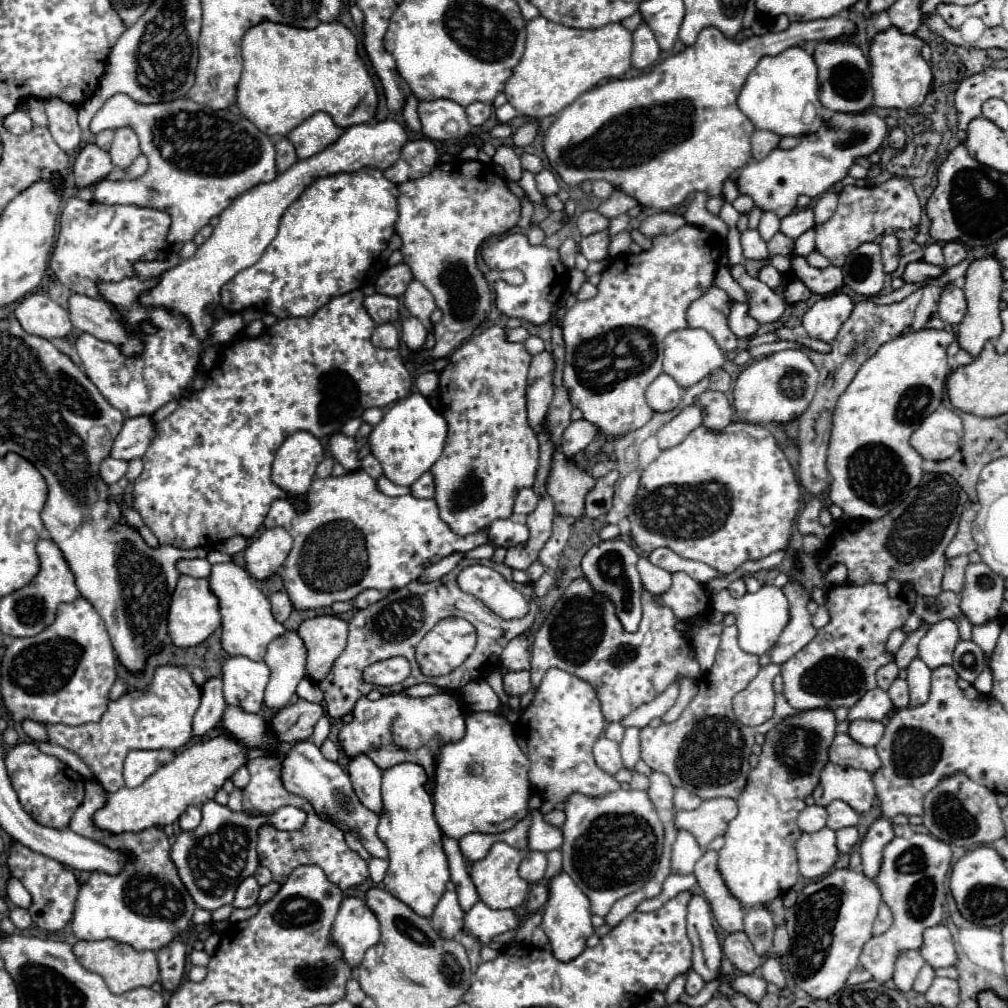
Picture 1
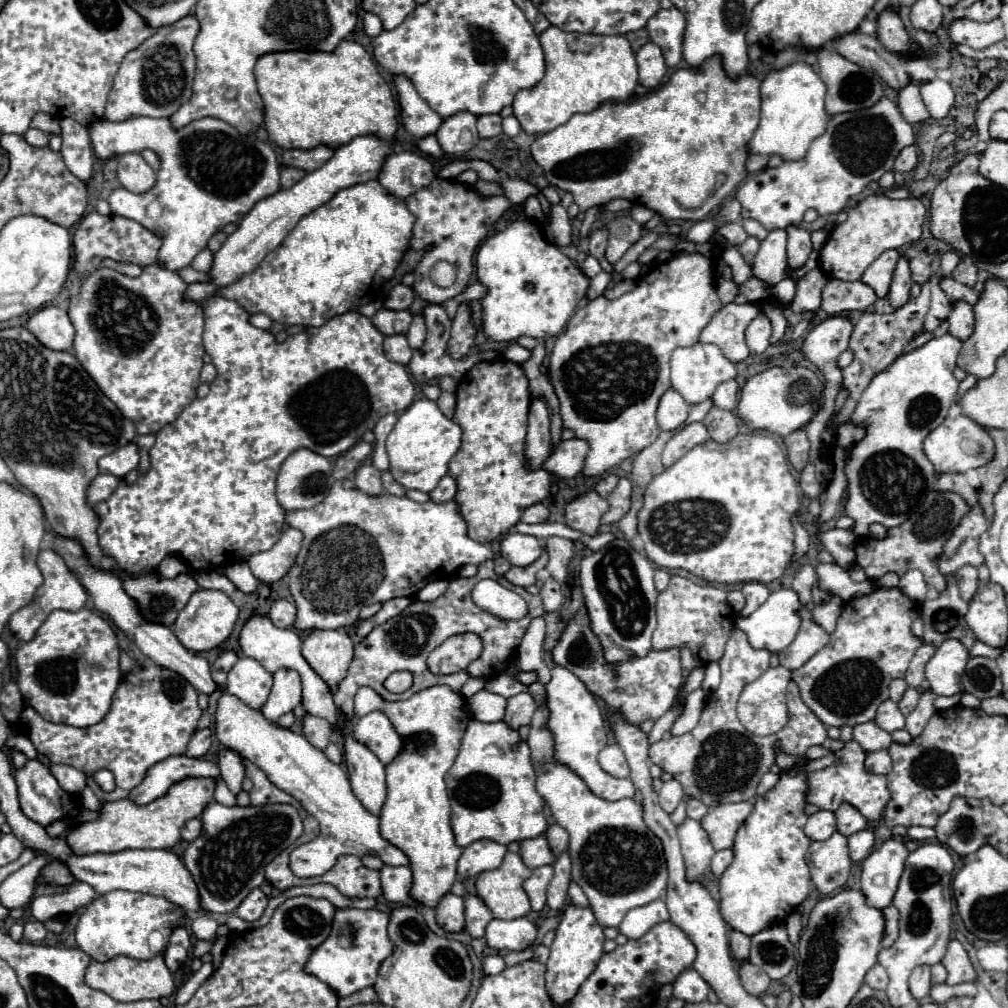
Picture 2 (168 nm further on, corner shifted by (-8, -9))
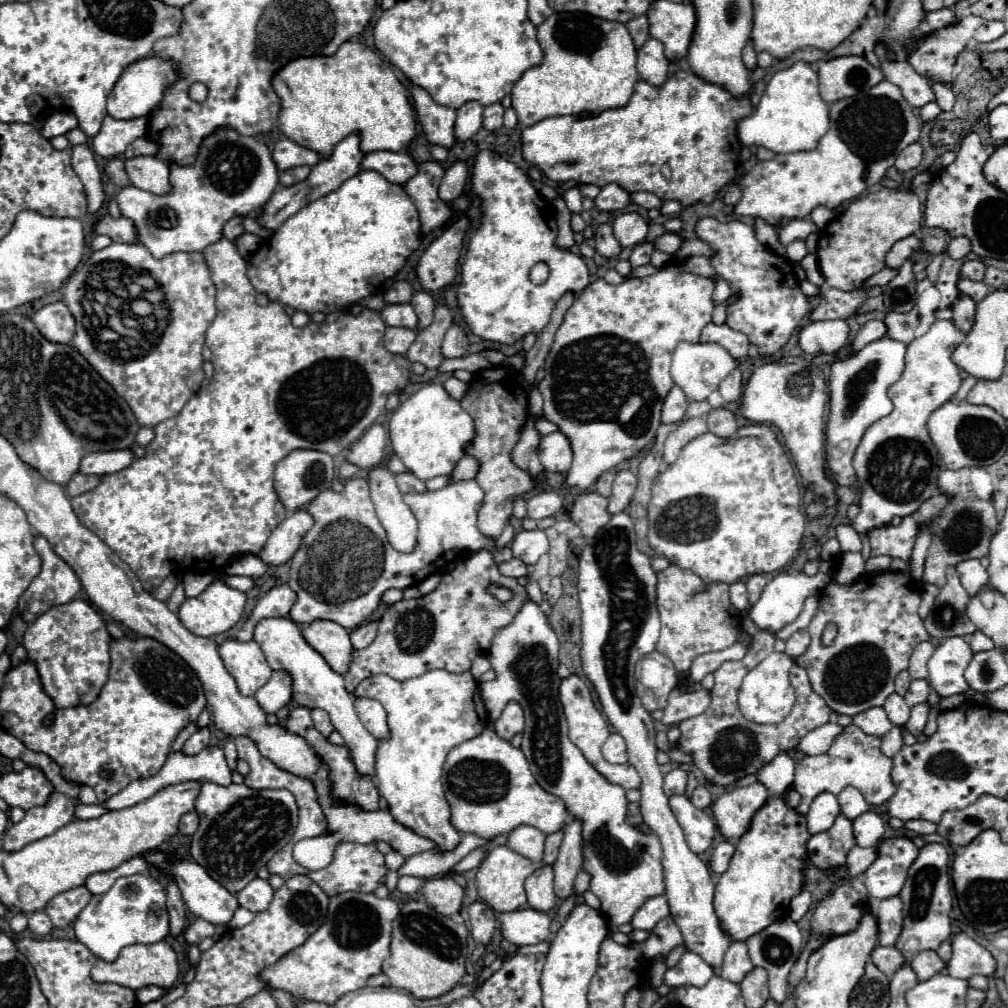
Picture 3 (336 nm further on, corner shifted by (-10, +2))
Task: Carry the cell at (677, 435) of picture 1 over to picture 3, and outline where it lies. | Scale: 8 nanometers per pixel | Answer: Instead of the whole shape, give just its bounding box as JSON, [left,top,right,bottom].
[663,419,707,463]

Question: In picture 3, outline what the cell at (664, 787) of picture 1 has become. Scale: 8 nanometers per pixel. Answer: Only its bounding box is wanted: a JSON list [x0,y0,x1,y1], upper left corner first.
[663,769,687,797]

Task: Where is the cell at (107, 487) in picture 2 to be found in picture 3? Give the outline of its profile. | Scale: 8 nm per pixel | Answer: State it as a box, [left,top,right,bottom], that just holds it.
[65,473,101,497]

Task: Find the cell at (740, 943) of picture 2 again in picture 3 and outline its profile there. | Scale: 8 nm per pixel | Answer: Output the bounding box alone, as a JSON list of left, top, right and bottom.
[721,941,753,983]

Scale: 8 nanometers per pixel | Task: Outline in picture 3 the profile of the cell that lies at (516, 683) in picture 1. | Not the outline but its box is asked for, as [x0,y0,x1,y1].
[493,701,523,741]

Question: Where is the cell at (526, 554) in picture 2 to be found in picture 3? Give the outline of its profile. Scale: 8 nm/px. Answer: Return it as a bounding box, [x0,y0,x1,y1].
[513,531,549,565]

